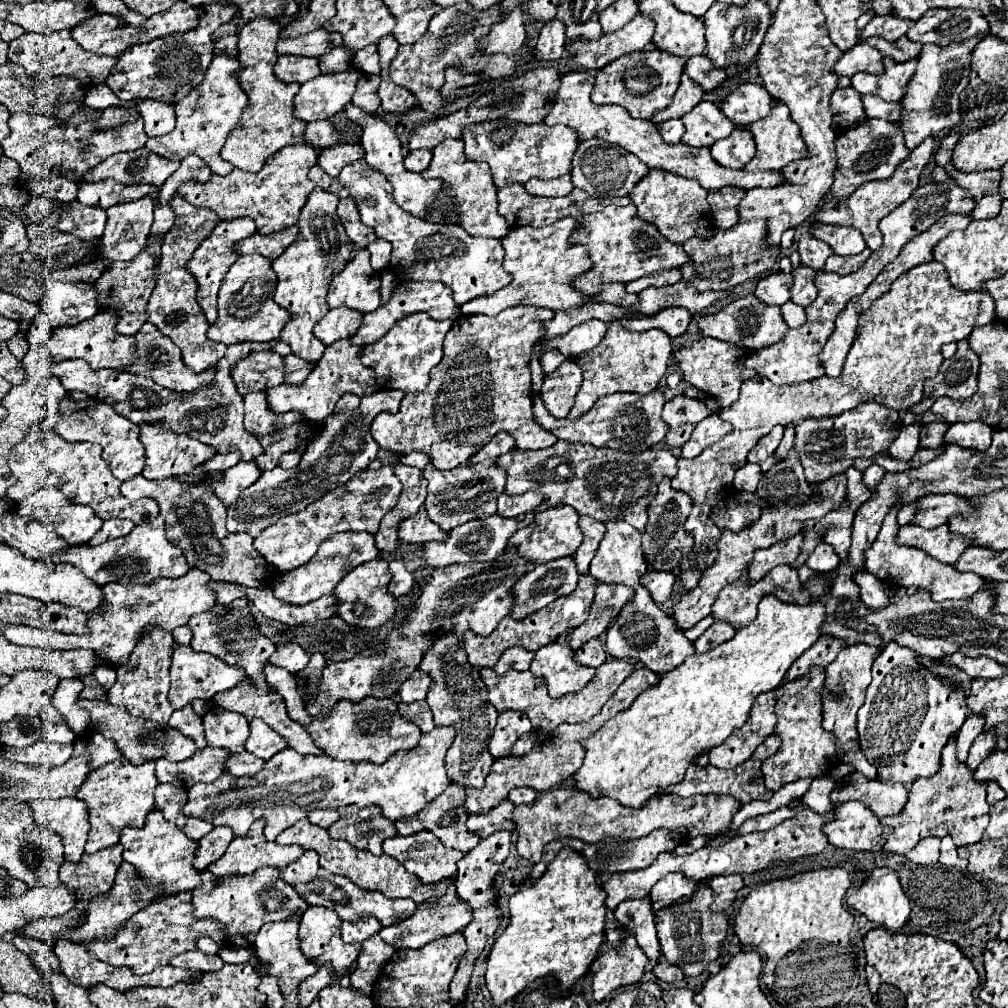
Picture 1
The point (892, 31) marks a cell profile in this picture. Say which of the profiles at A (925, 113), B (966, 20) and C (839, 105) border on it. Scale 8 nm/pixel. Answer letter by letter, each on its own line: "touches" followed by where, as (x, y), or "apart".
A: apart
B: touches (910, 28)
C: apart

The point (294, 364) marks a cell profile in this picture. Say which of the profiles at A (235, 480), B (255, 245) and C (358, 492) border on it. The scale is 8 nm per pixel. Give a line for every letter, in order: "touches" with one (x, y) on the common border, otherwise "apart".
A: apart
B: apart
C: apart

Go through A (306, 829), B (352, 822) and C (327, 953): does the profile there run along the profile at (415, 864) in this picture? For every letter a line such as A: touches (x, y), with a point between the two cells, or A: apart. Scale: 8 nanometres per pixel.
A: touches (411, 872)
B: touches (384, 841)
C: apart

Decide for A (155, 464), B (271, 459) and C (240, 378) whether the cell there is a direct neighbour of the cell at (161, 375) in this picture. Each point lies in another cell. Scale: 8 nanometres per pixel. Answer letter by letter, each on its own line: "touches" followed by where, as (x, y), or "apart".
A: apart
B: apart
C: apart

